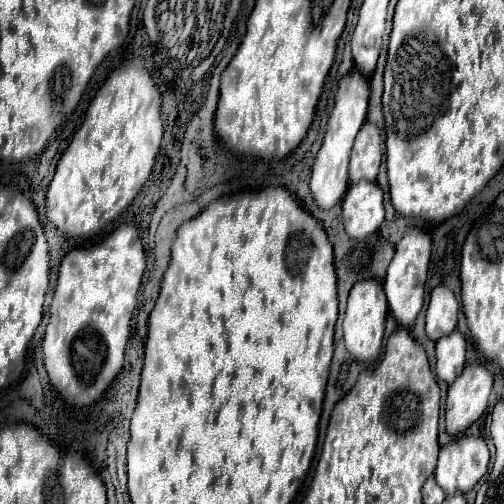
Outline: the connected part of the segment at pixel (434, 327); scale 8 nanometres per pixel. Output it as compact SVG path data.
M437 286L431 292L431 302L427 308L427 336L431 340L439 340L441 336L447 336L457 326L457 314L459 304L455 294L447 286Z

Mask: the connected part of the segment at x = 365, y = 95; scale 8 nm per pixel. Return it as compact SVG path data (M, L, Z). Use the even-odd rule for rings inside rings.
M351 70L339 84L339 90L335 96L335 108L331 112L321 150L317 152L317 158L315 158L315 164L311 170L311 194L321 210L331 210L335 204L341 202L341 198L347 192L349 152L351 152L351 146L353 146L357 132L365 124L367 100L369 100L369 80L363 78L361 74L357 74L357 70Z

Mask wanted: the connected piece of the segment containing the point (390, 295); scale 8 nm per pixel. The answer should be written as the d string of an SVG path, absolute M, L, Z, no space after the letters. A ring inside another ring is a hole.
M409 228L401 242L395 246L395 256L389 264L387 278L383 282L389 310L395 316L395 320L403 328L411 328L415 324L417 314L423 308L423 296L425 296L425 280L427 280L427 270L429 270L429 260L431 260L431 236L423 230Z

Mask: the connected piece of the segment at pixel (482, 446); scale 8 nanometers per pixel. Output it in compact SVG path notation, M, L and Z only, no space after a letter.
M465 436L441 448L435 478L447 496L469 492L487 474L487 464L489 448L485 440Z

